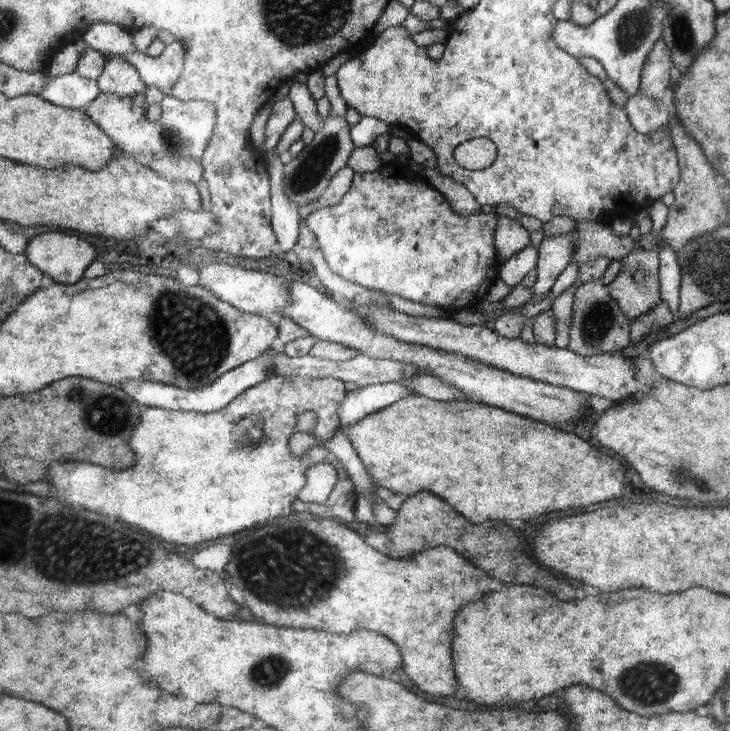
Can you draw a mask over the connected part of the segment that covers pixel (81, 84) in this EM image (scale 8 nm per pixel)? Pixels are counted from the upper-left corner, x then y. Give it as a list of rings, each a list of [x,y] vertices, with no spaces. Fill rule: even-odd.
[[[76,72],[60,77],[50,77],[48,87],[44,88],[41,96],[44,100],[62,107],[86,110],[88,104],[100,94],[96,81]]]

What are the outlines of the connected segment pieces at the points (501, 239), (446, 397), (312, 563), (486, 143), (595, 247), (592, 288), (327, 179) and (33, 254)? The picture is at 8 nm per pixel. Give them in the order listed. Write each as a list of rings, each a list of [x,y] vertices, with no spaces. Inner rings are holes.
[[[501,216],[494,236],[496,236],[496,250],[504,261],[531,246],[530,234],[516,219]]]
[[[434,374],[416,375],[410,380],[405,380],[402,384],[416,395],[428,396],[436,401],[452,402],[467,399],[464,392]]]
[[[326,516],[310,518],[310,520],[288,518],[284,522],[274,522],[246,534],[236,544],[232,558],[226,564],[224,571],[230,577],[230,582],[244,594],[252,614],[266,624],[316,628],[340,635],[366,628],[380,632],[384,636],[392,636],[392,640],[396,640],[396,644],[404,648],[406,674],[422,692],[432,696],[454,696],[454,692],[460,688],[450,654],[452,652],[450,642],[454,636],[454,626],[452,626],[454,616],[468,602],[480,600],[488,592],[488,584],[490,584],[490,576],[484,569],[472,564],[453,548],[444,545],[427,548],[426,551],[412,556],[412,560],[406,558],[394,562],[392,558],[380,554],[373,547],[370,548],[361,534],[356,534],[354,530]],[[436,570],[438,570],[438,582],[442,582],[438,588],[438,608],[436,608],[436,590],[434,590]]]
[[[474,138],[470,142],[464,142],[457,154],[461,167],[469,171],[488,168],[497,156],[497,146],[488,138]]]
[[[600,220],[576,222],[577,239],[572,262],[583,265],[600,257],[620,261],[635,250],[636,242],[629,235],[616,235],[611,227]]]
[[[601,279],[579,284],[574,295],[572,322],[569,332],[570,342],[567,348],[583,357],[596,355],[600,350],[598,340],[608,336],[608,352],[618,353],[632,343],[629,322],[621,311],[617,300],[610,294],[609,287]]]
[[[326,117],[325,125],[320,132],[315,133],[312,142],[305,144],[301,153],[284,165],[283,191],[295,211],[314,200],[317,201],[330,186],[331,179],[347,166],[349,156],[356,148],[350,139],[350,127],[345,118]]]
[[[46,232],[36,236],[26,255],[57,283],[66,285],[76,285],[84,280],[90,262],[96,258],[88,240],[66,232]]]

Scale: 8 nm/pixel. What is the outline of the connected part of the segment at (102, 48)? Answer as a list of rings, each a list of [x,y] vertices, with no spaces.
[[[97,23],[85,34],[88,47],[100,52],[105,58],[122,57],[135,51],[133,38],[113,23]]]

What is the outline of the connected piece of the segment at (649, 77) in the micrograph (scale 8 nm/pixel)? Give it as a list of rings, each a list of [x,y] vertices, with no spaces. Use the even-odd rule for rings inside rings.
[[[660,39],[655,44],[642,74],[640,91],[647,95],[666,100],[666,88],[671,79],[671,68],[674,66],[673,54],[668,45]]]

